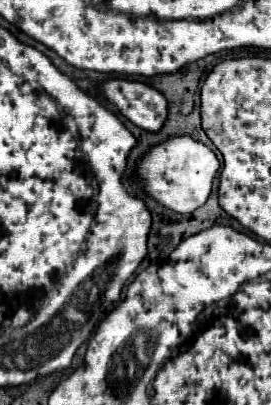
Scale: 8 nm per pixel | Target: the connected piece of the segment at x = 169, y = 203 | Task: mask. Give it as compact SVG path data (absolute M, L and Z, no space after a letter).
M185 135L185 137L173 137L163 145L153 147L151 153L139 161L135 177L143 183L145 191L155 201L163 203L175 213L187 215L199 209L209 199L217 171L219 171L219 159L215 157L215 153L203 143Z

